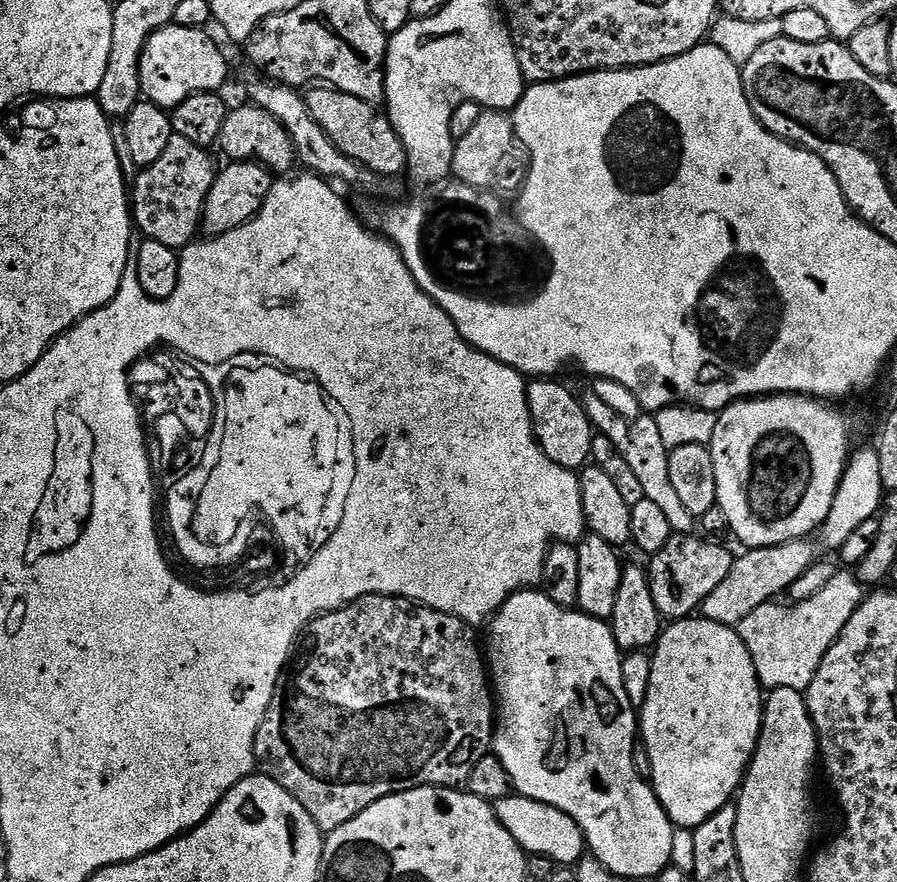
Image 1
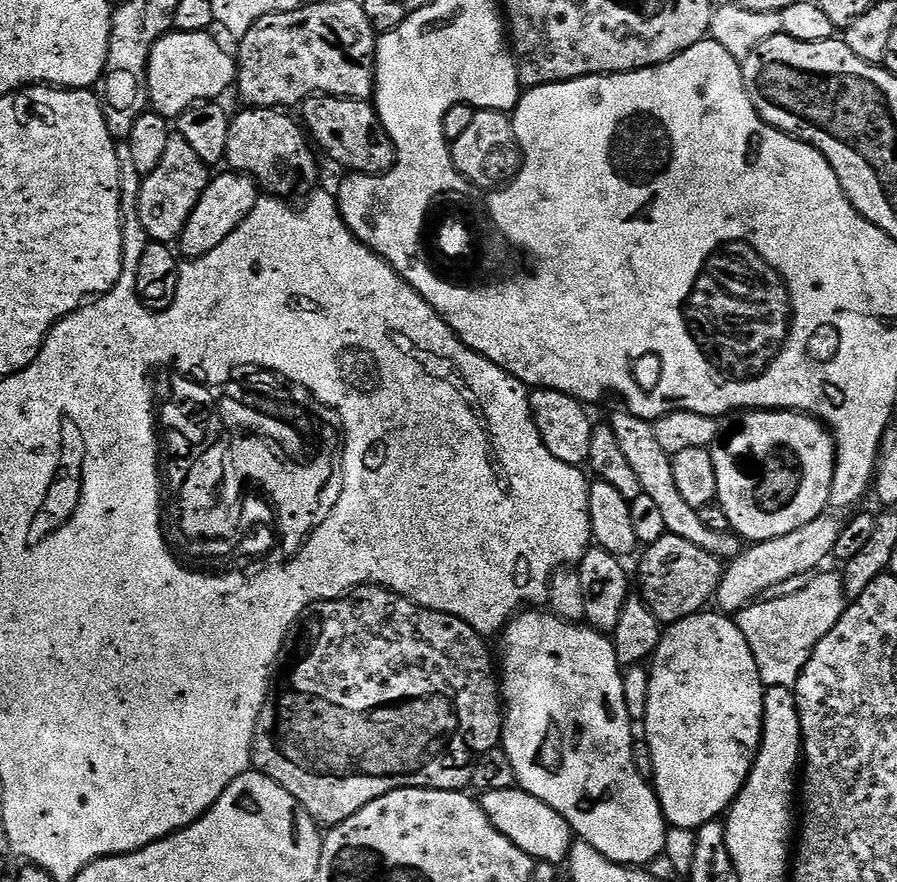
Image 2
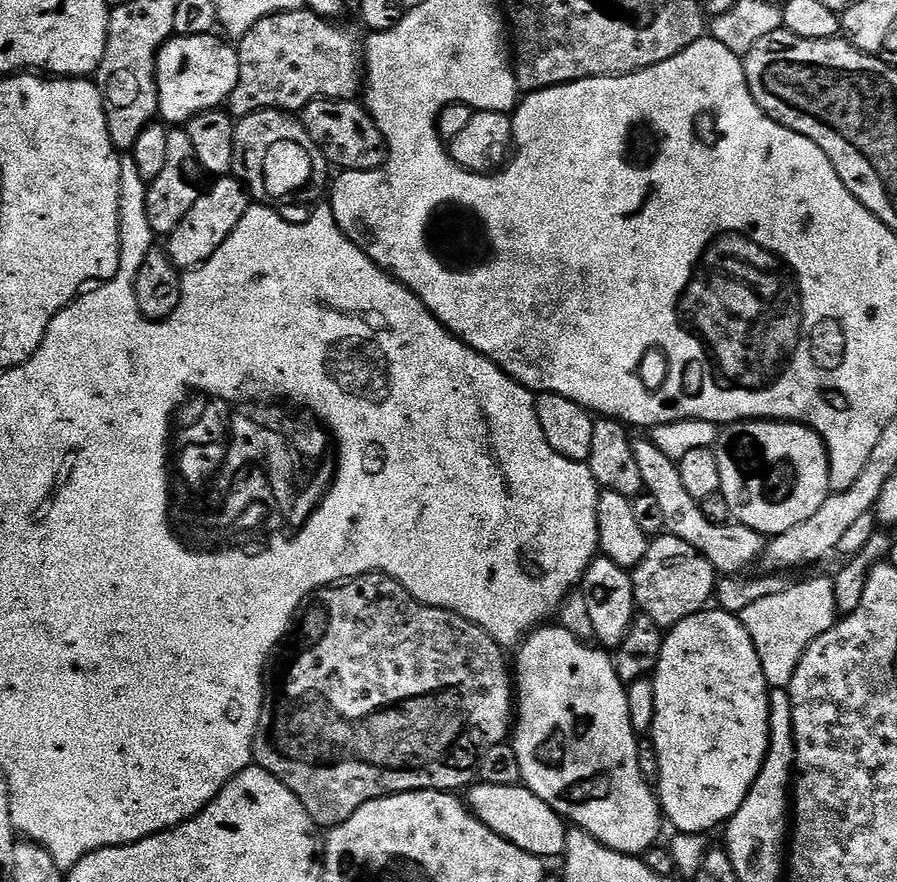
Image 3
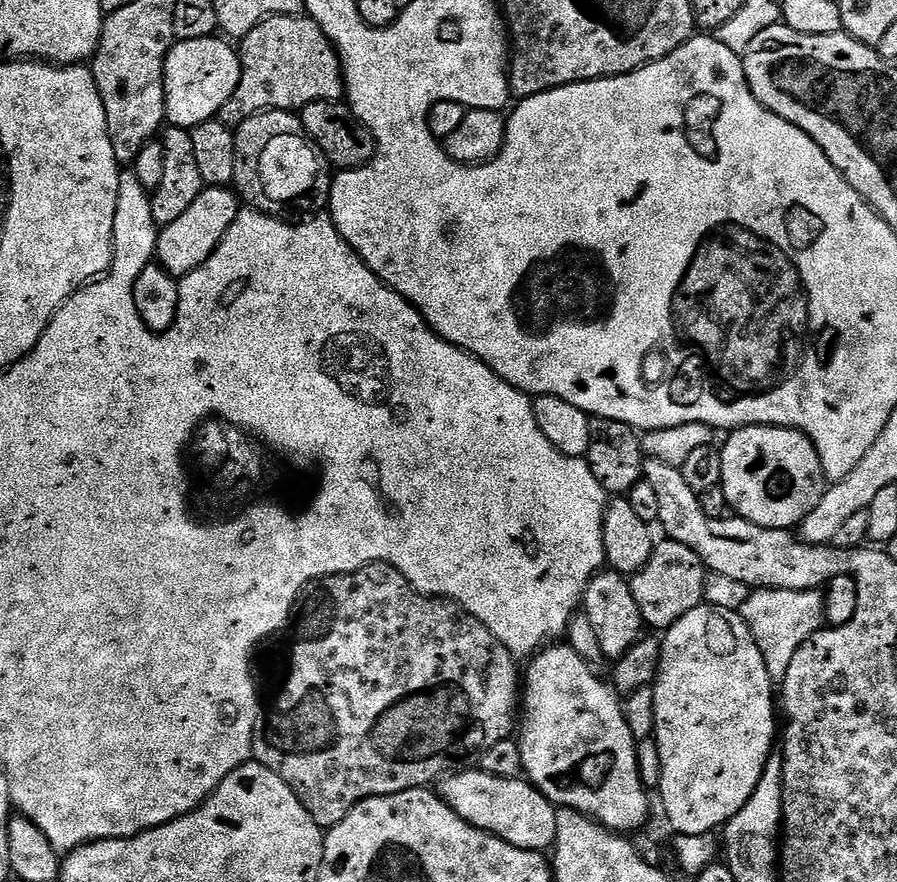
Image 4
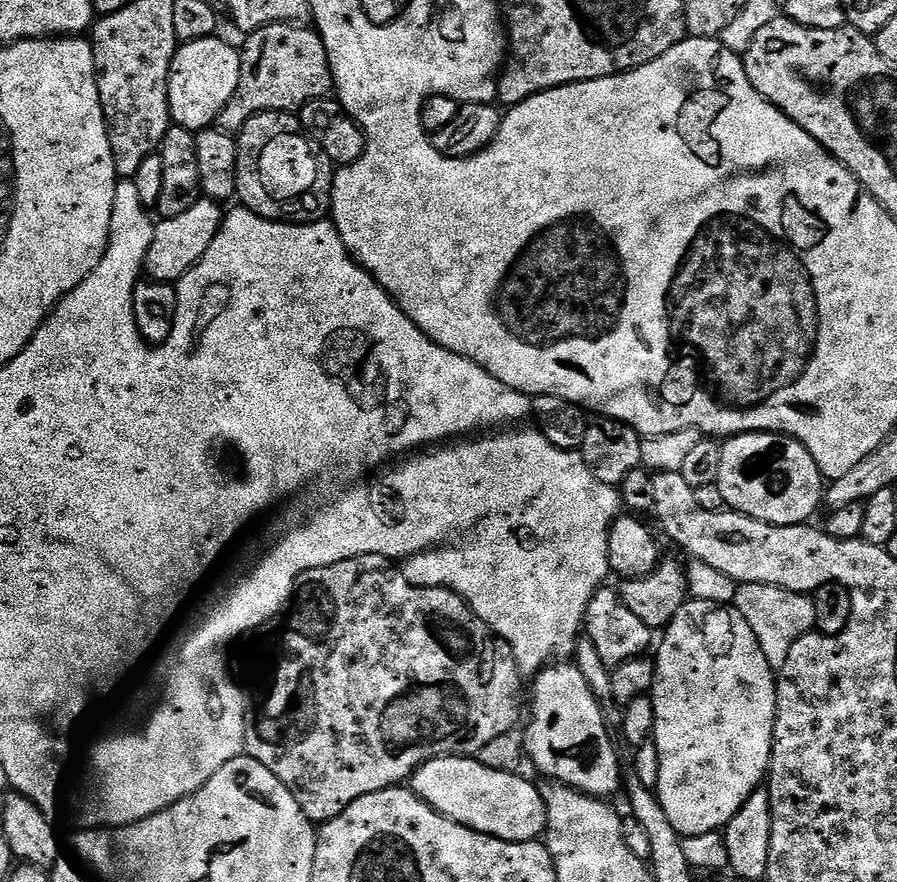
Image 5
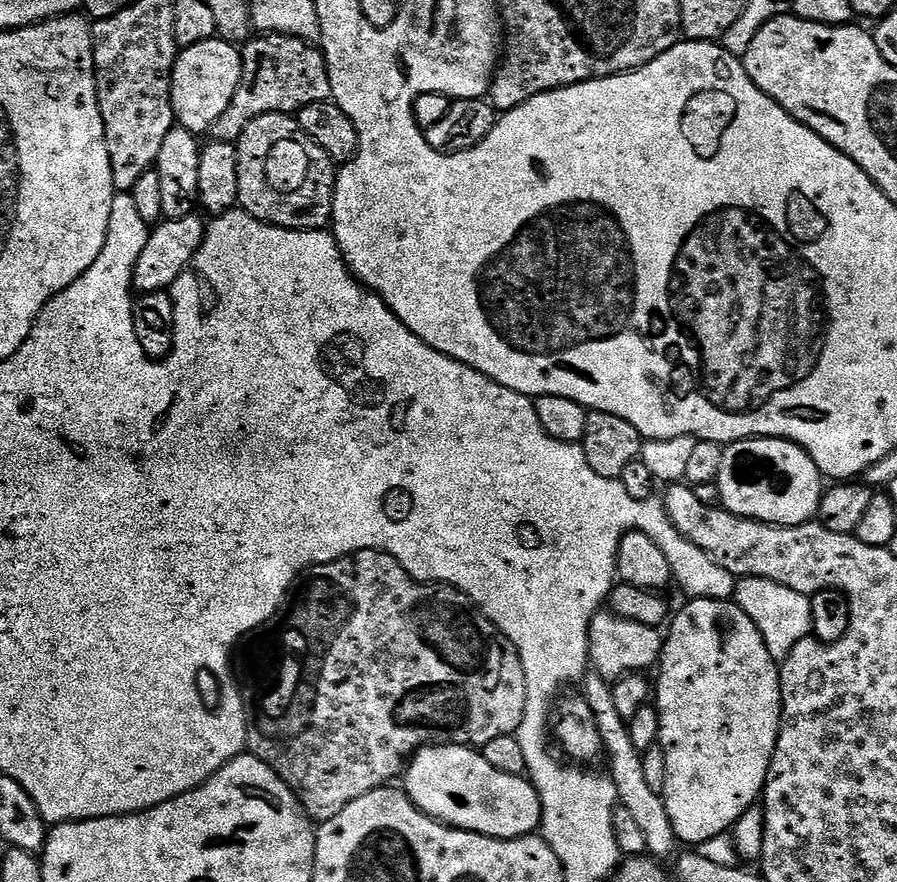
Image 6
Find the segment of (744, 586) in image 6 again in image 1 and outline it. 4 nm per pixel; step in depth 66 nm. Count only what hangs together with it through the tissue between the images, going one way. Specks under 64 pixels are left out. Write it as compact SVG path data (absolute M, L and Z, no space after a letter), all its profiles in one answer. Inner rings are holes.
M840 570L822 590L818 590L818 594L814 594L814 598L791 606L769 602L746 614L738 631L742 642L746 642L746 650L750 650L761 689L785 688L807 693L810 682L814 682L814 674L818 674L818 666L822 666L822 658L826 658L826 650L830 650L838 634L842 634L865 595L865 585L851 571Z

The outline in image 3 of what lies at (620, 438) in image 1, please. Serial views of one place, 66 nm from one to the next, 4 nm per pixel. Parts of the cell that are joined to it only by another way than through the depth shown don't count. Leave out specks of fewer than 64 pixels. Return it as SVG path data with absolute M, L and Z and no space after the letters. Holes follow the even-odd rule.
M650 438L633 439L632 449L634 458L638 458L638 471L642 473L642 482L647 495L658 502L658 507L662 509L662 522L664 523L664 532L674 538L682 538L698 554L704 557L716 567L717 573L724 576L735 576L744 574L748 567L755 562L759 556L763 557L766 552L766 540L759 532L739 522L730 524L715 524L706 522L706 514L702 514L698 501L690 498L686 494L686 486L682 486L682 478L677 461L666 458L658 446Z

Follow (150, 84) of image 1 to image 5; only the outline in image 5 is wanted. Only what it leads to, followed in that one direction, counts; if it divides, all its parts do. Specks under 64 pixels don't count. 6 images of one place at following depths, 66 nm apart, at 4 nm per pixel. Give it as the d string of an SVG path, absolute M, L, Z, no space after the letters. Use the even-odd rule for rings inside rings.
M219 35L207 36L189 44L181 43L177 47L168 79L168 97L170 98L170 114L172 124L185 128L192 133L203 132L216 123L218 114L234 98L234 90L238 90L238 74L240 73L240 54Z

